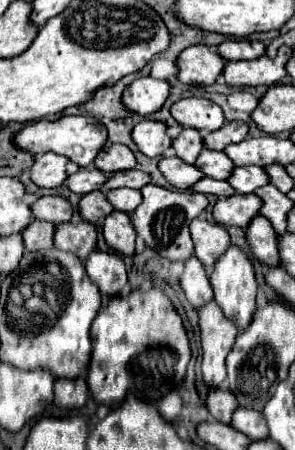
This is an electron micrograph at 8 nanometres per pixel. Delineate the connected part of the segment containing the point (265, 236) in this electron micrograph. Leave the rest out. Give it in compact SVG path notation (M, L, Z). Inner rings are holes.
M261 214L255 216L245 234L257 260L265 266L279 266L279 236L275 236L275 228L267 218L261 218Z

